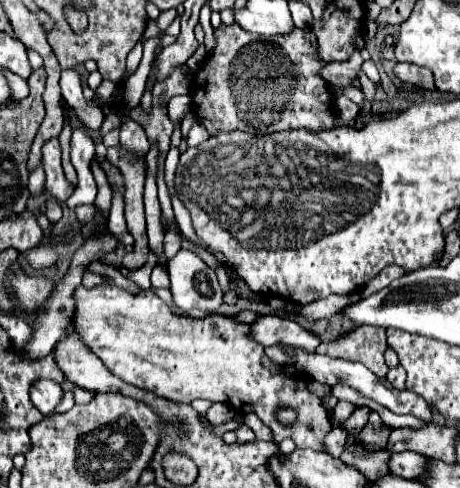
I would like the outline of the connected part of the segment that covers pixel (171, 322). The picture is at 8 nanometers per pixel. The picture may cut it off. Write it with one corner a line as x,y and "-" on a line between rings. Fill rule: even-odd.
106,277
102,285
96,285
92,289
80,285
76,289
72,325
78,337
90,347
94,355
102,359
102,363
114,375
118,375
130,385
150,389
158,397
182,403
190,403
194,399
208,399
212,403
220,401
234,407
238,415
256,413
274,431
274,443
280,443
284,437
294,437
296,447
300,449
310,447
314,451
322,451
322,439
332,429
332,425
328,423
328,411
322,407
320,397
308,393
306,389
308,379
304,375
298,375
298,381
284,377
282,367
272,363
264,355
264,347
246,337
248,325
238,323
232,317
224,315
208,315
206,319
178,317
172,315
168,305
152,289
134,295
118,287
112,277
-
278,405
290,405
298,413
298,421
294,425
282,425
282,421
278,421

